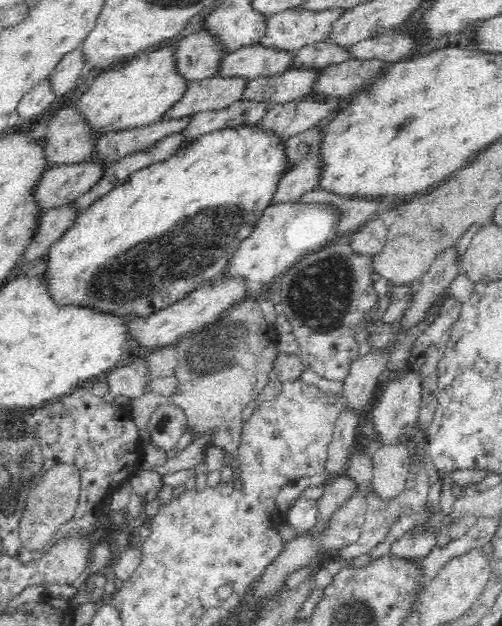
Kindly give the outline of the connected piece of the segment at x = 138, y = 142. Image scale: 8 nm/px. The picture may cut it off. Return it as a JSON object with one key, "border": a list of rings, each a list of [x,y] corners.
{"border":[[[194,115],[182,117],[162,117],[160,121],[140,127],[120,127],[100,134],[96,153],[92,158],[117,162],[119,159],[142,149],[148,149],[154,143],[162,143],[162,137],[185,130]]]}

